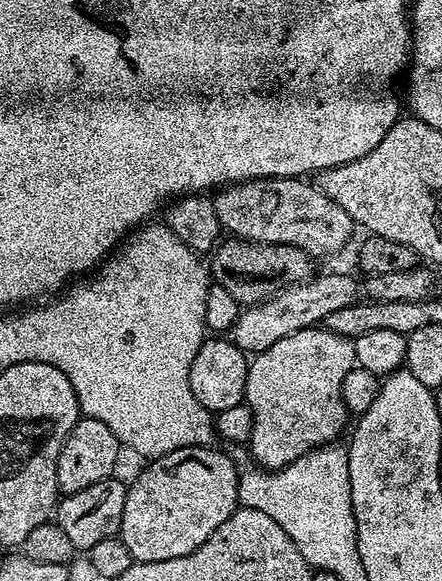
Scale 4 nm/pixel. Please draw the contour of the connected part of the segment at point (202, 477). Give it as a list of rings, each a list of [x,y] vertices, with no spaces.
[[[183,447],[146,465],[125,490],[119,534],[134,562],[179,559],[195,552],[239,508],[239,465],[217,447]]]

